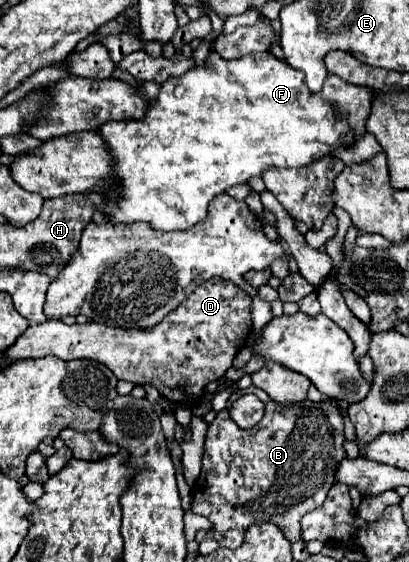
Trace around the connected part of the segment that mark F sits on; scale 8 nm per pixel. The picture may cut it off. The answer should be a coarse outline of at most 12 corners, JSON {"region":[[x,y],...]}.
{"region":[[272,53],[168,79],[98,131],[116,223],[190,229],[270,167],[366,133],[374,91],[320,93]]}

